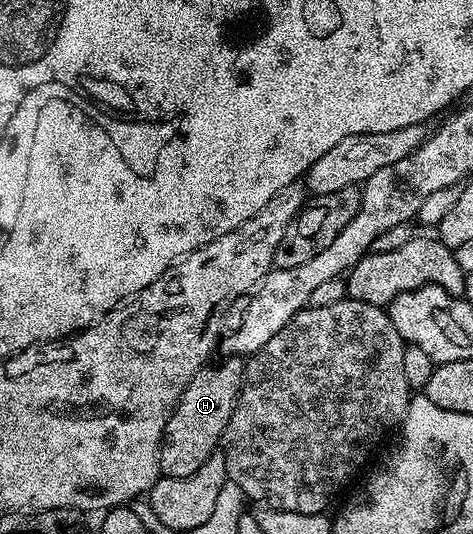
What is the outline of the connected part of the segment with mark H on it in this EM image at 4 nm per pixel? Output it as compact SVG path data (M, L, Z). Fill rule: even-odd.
M229 356L222 364L210 363L191 378L191 382L183 390L183 394L177 399L177 405L169 413L169 421L165 432L161 435L161 442L157 450L157 462L160 471L171 478L187 478L187 474L195 474L207 458L211 458L213 452L218 451L221 439L225 433L225 427L233 416L233 410L237 406L237 398L241 394L241 382L245 378L245 360L239 356Z

